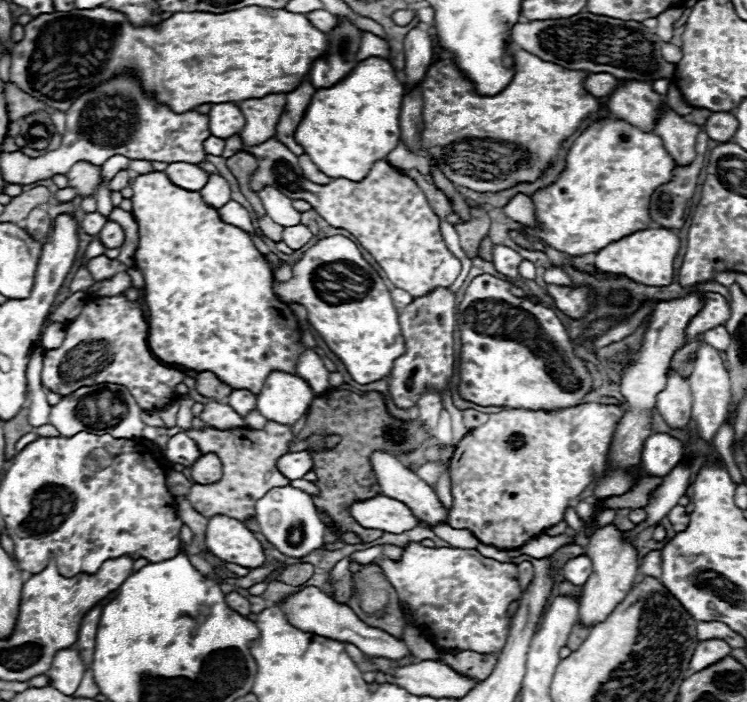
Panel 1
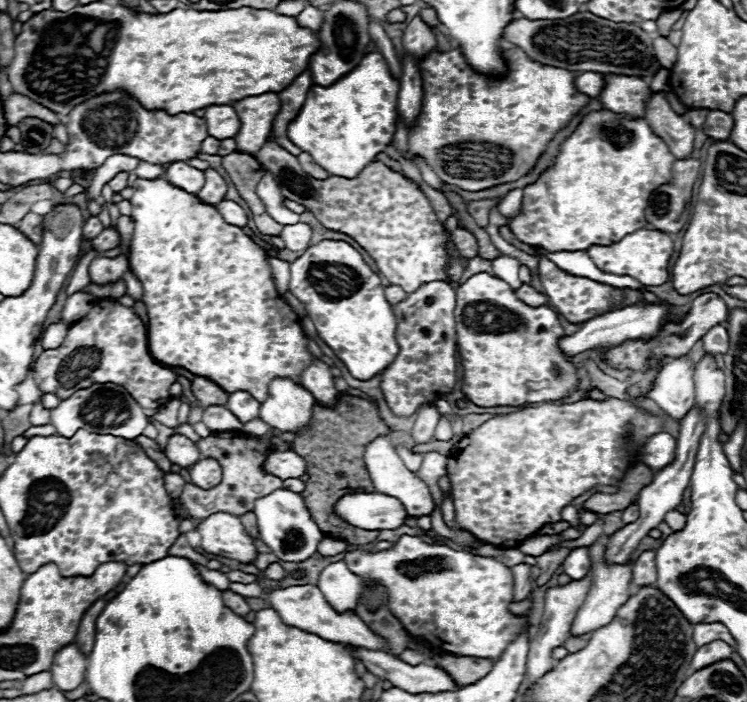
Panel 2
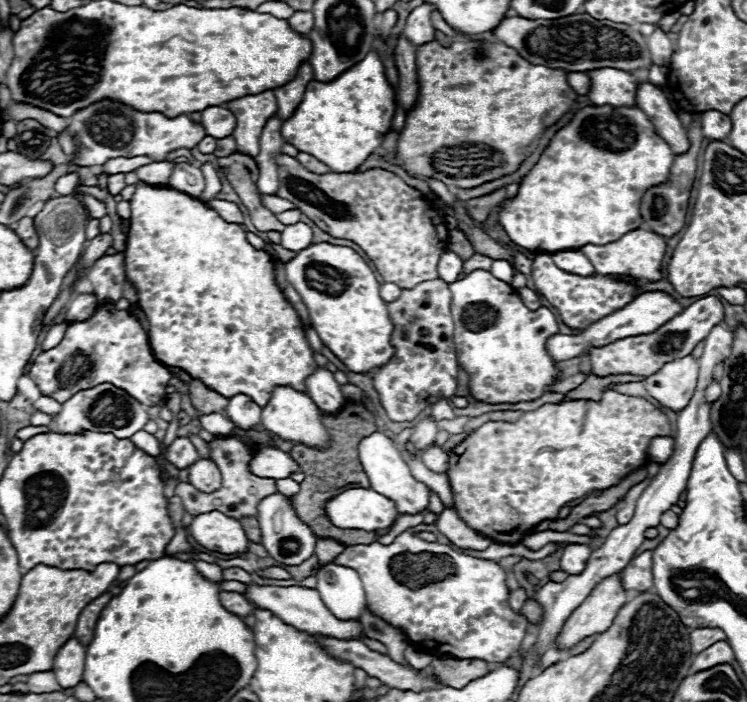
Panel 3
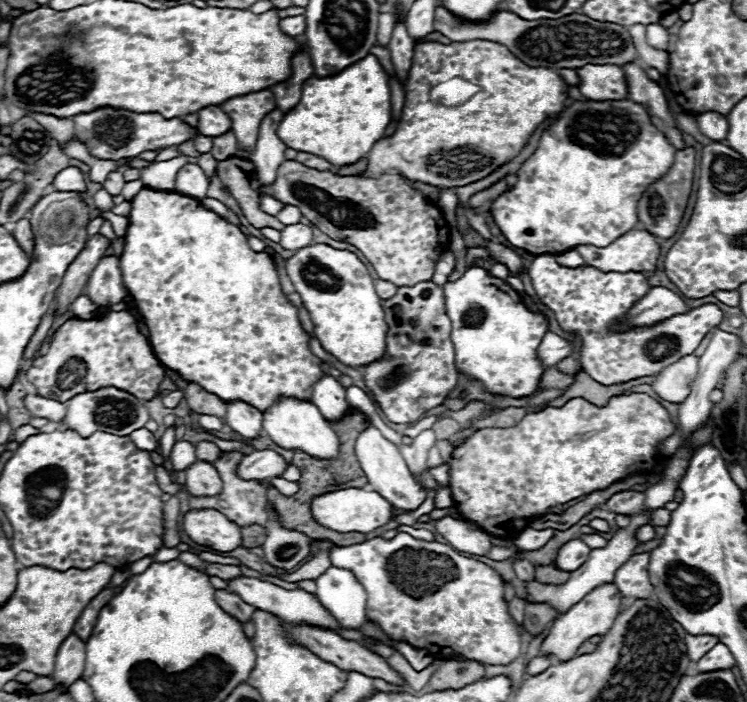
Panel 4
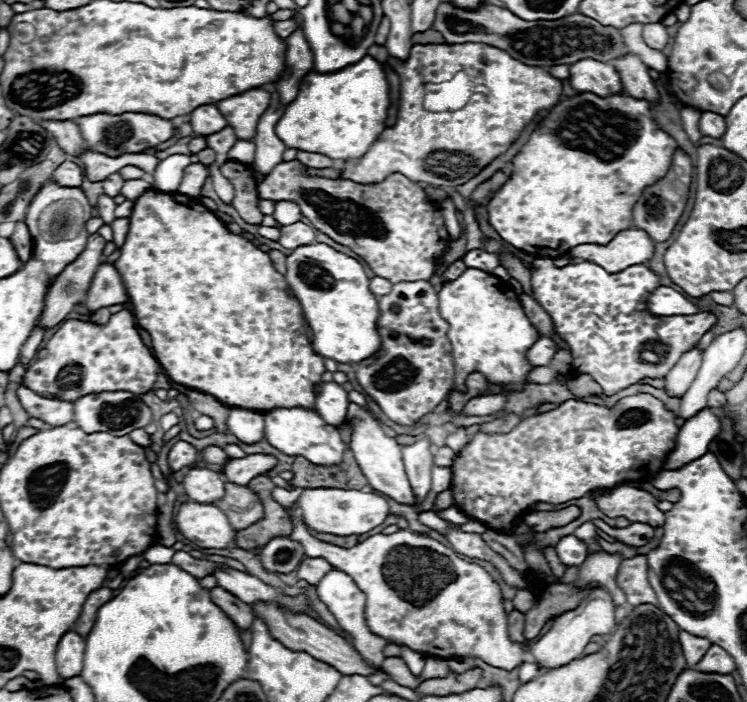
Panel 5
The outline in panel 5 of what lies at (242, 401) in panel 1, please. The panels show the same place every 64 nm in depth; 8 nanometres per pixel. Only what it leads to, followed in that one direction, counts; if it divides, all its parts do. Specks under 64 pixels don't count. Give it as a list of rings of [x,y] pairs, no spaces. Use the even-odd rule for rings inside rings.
[[[230,408],[228,430],[244,444],[256,444],[264,438],[264,416],[256,410]]]

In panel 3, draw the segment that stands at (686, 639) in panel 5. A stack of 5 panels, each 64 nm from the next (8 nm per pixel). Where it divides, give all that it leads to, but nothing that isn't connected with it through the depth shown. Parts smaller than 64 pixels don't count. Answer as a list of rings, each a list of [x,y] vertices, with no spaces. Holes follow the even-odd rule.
[[[710,628],[692,630],[692,634],[690,634],[690,650],[696,656],[698,652],[702,652],[702,648],[708,648],[710,644],[714,644],[718,640],[726,640],[722,630],[710,630]]]

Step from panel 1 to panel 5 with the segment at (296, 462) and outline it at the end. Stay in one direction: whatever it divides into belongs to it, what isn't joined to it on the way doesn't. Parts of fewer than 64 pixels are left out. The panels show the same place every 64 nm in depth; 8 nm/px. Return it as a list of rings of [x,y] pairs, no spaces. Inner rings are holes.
[[[250,454],[246,458],[238,458],[238,460],[230,460],[230,462],[222,464],[222,474],[232,484],[248,484],[252,478],[270,470],[274,464],[276,464],[276,460],[272,456]]]

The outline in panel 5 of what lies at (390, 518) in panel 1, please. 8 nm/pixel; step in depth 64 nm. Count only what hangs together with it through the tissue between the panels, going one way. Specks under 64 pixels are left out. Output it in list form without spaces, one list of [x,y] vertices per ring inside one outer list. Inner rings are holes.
[[[304,488],[298,496],[294,508],[302,512],[304,524],[314,532],[350,536],[364,534],[380,526],[388,516],[388,502],[376,492],[364,490],[338,490],[338,488]]]

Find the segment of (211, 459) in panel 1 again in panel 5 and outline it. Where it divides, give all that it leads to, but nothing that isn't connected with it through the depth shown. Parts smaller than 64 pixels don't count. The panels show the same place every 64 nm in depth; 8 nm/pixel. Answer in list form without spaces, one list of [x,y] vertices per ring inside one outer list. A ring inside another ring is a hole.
[[[192,468],[182,480],[184,492],[190,500],[200,504],[214,504],[226,494],[224,482],[216,470],[210,468]]]

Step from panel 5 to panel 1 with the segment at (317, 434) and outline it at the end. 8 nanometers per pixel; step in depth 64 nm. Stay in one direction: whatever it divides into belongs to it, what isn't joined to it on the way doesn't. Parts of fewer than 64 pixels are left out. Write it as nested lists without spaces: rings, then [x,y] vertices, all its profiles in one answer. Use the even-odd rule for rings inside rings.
[[[272,372],[266,378],[262,394],[256,398],[256,408],[266,420],[294,426],[310,408],[316,394],[298,376]]]

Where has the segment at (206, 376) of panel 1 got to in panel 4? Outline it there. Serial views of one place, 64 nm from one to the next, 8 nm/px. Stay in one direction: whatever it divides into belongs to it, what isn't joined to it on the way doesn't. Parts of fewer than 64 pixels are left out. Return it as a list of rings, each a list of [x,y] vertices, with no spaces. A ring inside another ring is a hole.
[[[188,384],[184,390],[184,396],[186,396],[190,410],[194,410],[198,414],[212,414],[218,418],[226,416],[226,402],[220,400],[218,396],[202,390],[198,384]]]

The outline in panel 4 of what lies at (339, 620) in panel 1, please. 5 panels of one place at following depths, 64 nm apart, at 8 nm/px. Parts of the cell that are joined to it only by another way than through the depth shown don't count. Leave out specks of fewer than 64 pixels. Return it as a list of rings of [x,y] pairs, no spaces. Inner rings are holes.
[[[248,576],[230,578],[226,582],[228,582],[228,590],[238,592],[238,596],[242,596],[242,600],[246,600],[246,604],[254,604],[254,608],[258,608],[258,610],[272,612],[286,622],[308,622],[308,624],[322,626],[322,628],[328,628],[328,630],[336,630],[336,626],[338,626],[336,618],[318,602],[316,596],[308,594],[306,590],[300,590],[300,588],[286,590],[286,588],[280,588],[272,582],[264,582],[260,578],[248,578]]]

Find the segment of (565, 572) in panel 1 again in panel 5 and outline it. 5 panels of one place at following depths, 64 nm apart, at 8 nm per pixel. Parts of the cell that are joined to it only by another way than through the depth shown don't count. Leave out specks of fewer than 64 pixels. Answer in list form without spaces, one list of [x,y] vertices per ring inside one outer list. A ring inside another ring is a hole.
[[[574,534],[560,538],[560,542],[556,544],[556,552],[558,558],[566,564],[566,568],[582,564],[586,560],[586,546]]]

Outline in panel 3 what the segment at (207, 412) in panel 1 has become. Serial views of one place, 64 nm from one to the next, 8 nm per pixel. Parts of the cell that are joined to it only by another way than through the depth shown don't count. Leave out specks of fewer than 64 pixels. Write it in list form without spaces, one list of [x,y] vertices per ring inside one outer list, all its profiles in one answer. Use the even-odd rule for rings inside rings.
[[[202,414],[198,416],[198,420],[206,432],[216,436],[224,436],[234,430],[234,424],[228,420],[228,416],[224,418],[224,414]]]

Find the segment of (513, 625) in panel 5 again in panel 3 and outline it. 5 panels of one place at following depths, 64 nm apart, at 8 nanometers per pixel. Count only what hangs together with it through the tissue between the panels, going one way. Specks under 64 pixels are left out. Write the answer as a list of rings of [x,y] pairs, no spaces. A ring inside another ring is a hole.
[[[518,588],[518,590],[514,590],[512,594],[510,594],[510,600],[508,600],[508,604],[510,604],[510,608],[516,612],[516,614],[520,614],[520,608],[524,606],[524,602],[528,600],[528,596],[526,596],[526,592],[522,590],[522,588]]]

